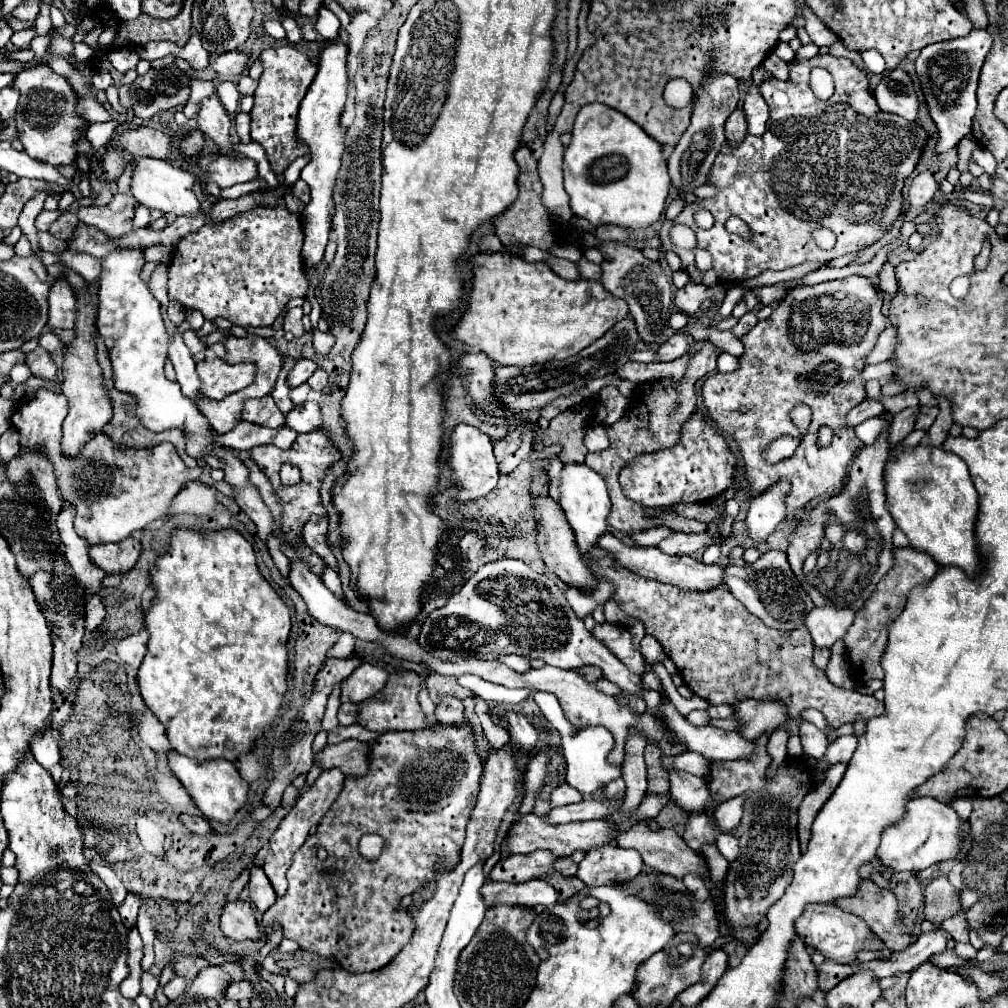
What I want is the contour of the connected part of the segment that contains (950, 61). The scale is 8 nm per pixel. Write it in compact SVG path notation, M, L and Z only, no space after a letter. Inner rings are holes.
M973 29L967 37L923 47L915 61L929 113L939 129L939 143L935 147L937 153L945 153L957 147L959 141L971 133L971 121L977 109L977 99L975 99L977 81L979 81L981 65L991 49L991 43L993 39L987 31Z

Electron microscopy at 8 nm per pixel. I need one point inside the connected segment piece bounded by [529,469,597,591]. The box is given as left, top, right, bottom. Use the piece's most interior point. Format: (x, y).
(556, 542)

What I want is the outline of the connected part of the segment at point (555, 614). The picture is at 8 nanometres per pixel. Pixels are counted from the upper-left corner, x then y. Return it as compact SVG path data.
M497 559L477 569L445 607L435 609L423 621L419 643L423 649L445 661L461 661L469 657L497 659L499 655L513 653L527 659L541 659L547 665L561 669L597 665L607 681L631 695L641 695L647 709L653 709L653 705L661 701L659 691L641 689L641 675L631 673L585 629L561 589L547 575L539 575L515 559Z

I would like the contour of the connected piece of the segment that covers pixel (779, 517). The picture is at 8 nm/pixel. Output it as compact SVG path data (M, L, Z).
M789 481L771 485L765 493L751 501L747 527L749 537L755 541L765 541L775 527L785 519L785 497L789 497Z

